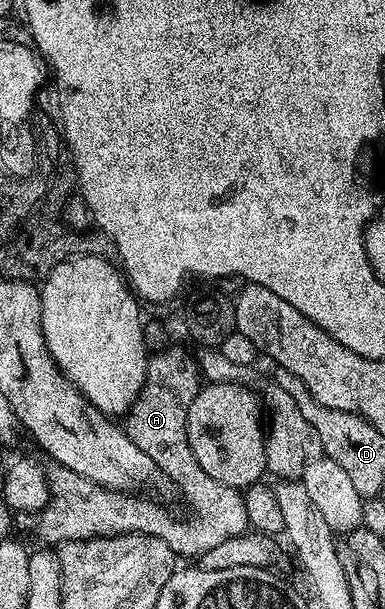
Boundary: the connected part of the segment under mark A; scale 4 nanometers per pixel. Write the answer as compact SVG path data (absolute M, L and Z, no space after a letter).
M175 347L166 348L160 353L153 353L148 359L148 374L140 396L136 398L132 408L126 414L128 422L123 422L122 425L128 438L138 447L142 447L142 451L146 451L146 455L150 455L150 459L154 459L157 470L163 476L165 473L180 488L180 493L184 496L189 511L192 512L185 521L171 517L158 502L147 501L144 495L107 489L66 467L56 465L47 470L50 500L40 513L38 537L44 540L41 542L52 547L59 547L65 541L88 541L91 537L117 537L119 533L145 533L151 537L162 539L162 543L166 543L166 547L170 547L170 551L176 554L177 558L199 559L203 553L210 551L210 547L218 547L218 543L226 543L226 539L241 537L249 528L243 492L229 485L218 483L218 479L210 479L210 475L206 475L206 471L202 471L202 467L198 467L198 459L194 459L194 451L190 451L186 419L190 403L201 388L202 374L197 358L193 354L191 357L186 350L175 349Z

